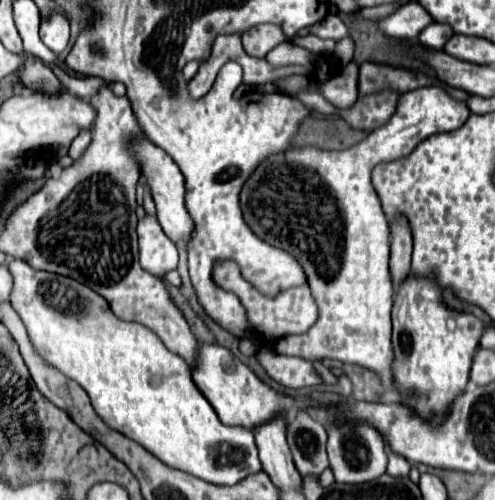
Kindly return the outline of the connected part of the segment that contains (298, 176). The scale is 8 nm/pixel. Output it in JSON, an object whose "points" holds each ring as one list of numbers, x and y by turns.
{"points":[[437,86,417,88,399,96,395,114,369,136,341,152,327,152,319,148,291,148,279,156,267,158,245,182,241,192,241,208,249,228,267,240,271,246,279,246,291,252,305,268,311,294,319,308,317,322,299,336,283,336,277,340,275,350,287,356,299,356,305,360,333,358,345,364,357,364,373,370,381,378,381,386,389,394,399,394,393,378,393,346,391,346,391,306,393,306,393,282,389,274,389,222,371,184,371,170,381,162,393,162,409,156,419,142,437,132,457,130,467,118,469,108,465,102,453,100,445,90]]}

